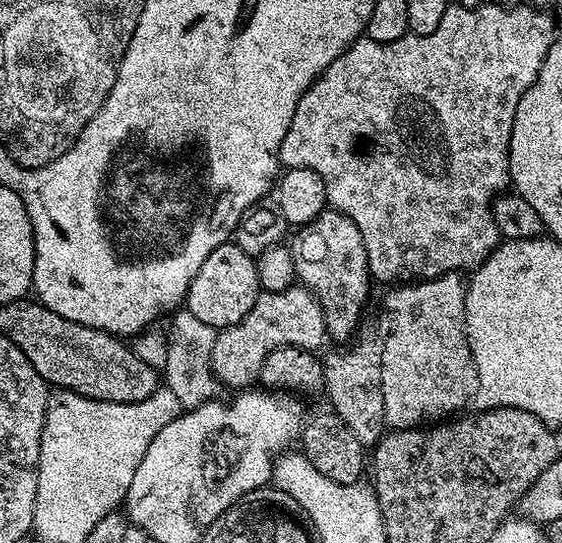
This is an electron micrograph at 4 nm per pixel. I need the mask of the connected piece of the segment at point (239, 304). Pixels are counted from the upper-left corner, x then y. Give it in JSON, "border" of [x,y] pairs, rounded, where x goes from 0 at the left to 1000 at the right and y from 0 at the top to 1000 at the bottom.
{"border":[[[409,446],[393,449],[383,460],[375,460],[375,468],[368,468],[368,483],[354,490],[354,505],[347,505],[347,512],[336,523],[327,565],[340,578],[347,578],[347,586],[368,593],[368,600],[391,608],[404,600],[418,600],[418,593],[440,586],[440,575],[447,571],[447,564],[454,564],[464,540],[456,477],[425,460],[420,446]]]}

